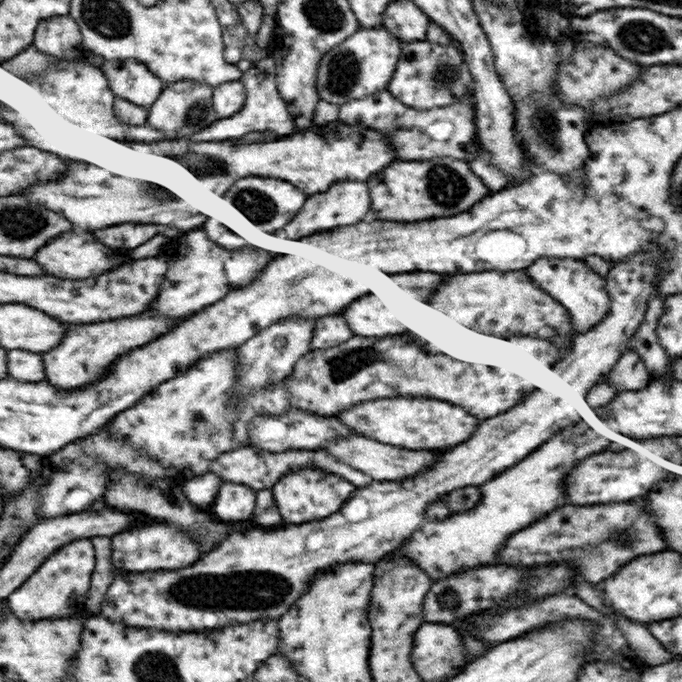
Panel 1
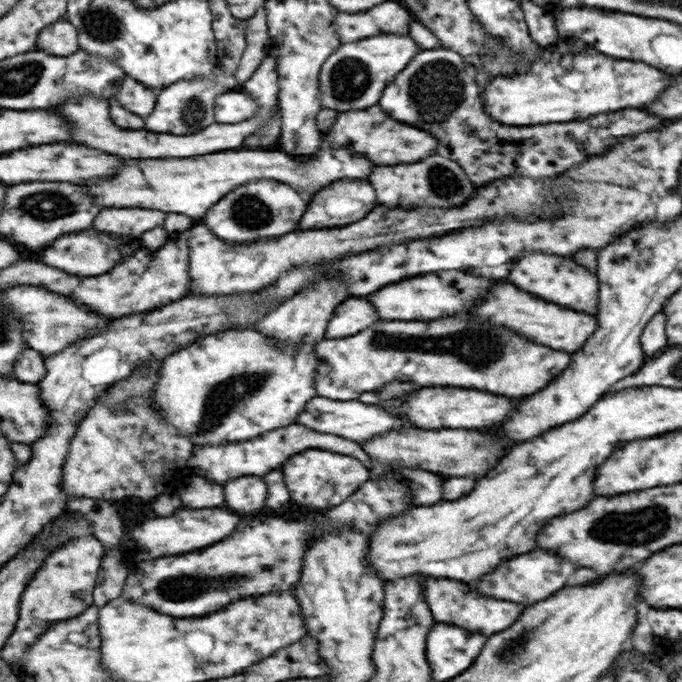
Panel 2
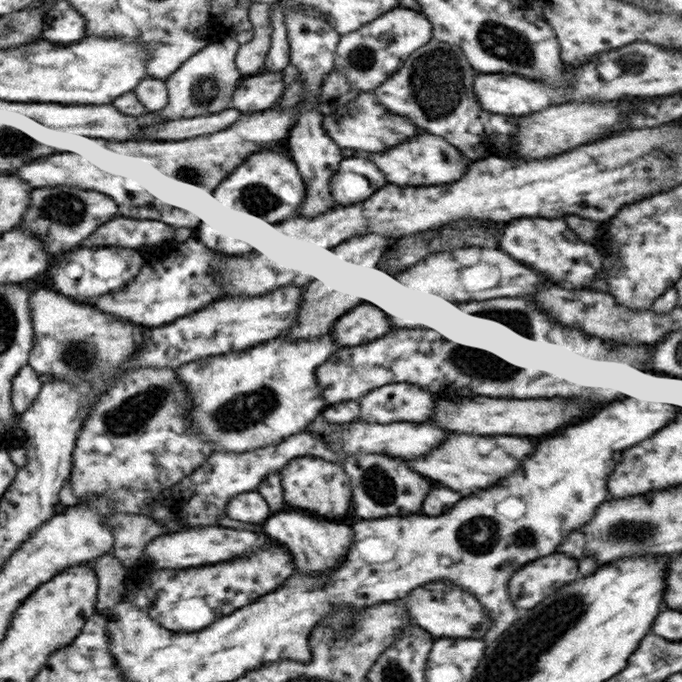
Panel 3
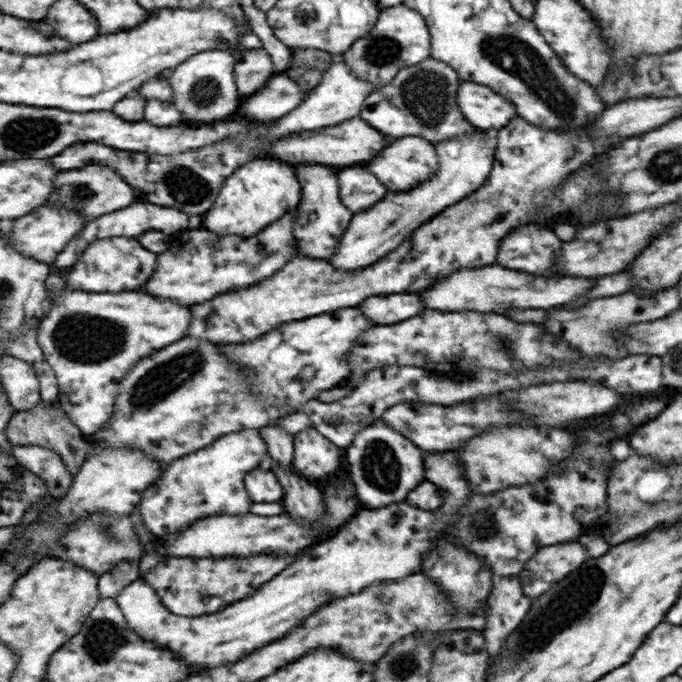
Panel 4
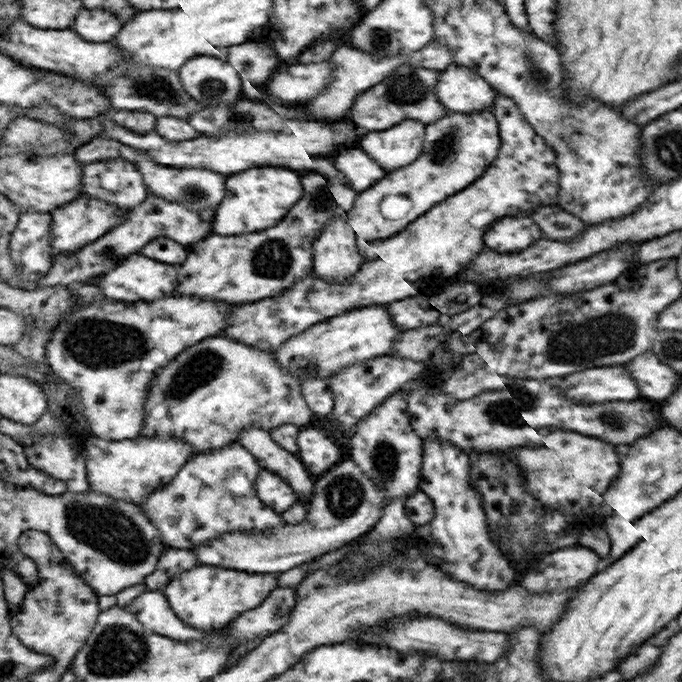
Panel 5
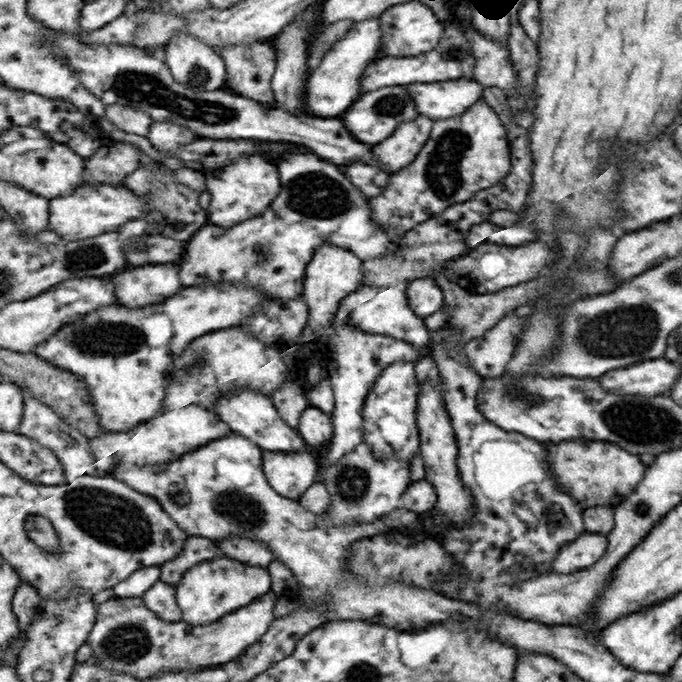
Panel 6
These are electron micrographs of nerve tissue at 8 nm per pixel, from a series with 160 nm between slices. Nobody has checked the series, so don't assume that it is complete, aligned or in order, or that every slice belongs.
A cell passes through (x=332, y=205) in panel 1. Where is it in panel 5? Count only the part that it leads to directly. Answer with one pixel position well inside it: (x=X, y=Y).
(x=361, y=172)

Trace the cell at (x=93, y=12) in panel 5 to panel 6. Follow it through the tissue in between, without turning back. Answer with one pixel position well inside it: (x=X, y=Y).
(x=98, y=15)

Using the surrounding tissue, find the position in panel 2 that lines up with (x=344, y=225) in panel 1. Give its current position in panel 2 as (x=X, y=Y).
(x=340, y=231)

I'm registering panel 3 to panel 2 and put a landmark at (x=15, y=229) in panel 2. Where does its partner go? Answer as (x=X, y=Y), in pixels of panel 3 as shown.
(x=11, y=240)

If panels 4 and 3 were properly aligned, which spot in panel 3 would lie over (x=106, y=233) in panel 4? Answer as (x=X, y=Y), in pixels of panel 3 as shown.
(x=102, y=244)

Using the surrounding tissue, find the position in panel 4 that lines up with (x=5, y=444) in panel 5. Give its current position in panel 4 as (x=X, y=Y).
(x=0, y=437)

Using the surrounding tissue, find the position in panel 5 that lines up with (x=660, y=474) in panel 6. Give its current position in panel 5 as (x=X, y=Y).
(x=646, y=472)

